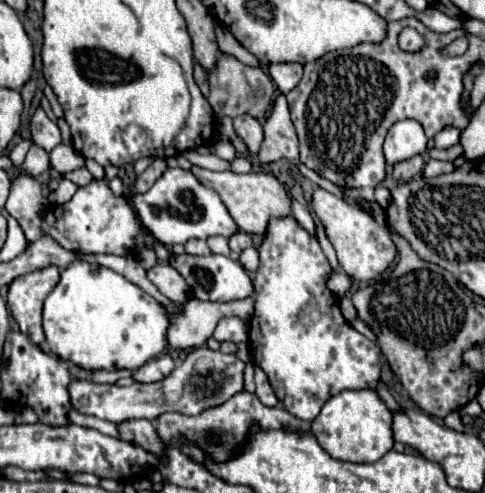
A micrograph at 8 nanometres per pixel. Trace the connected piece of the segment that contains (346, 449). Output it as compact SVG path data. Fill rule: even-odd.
M374 389L342 391L326 401L320 415L312 421L310 433L338 461L374 463L394 445L392 439L392 413Z

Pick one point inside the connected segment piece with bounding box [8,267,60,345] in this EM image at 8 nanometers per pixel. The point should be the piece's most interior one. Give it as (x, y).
(27, 293)

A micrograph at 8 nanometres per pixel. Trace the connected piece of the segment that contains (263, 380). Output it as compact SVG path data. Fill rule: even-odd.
M256 365L256 397L266 405L266 407L274 407L276 403L278 403L278 399L276 399L276 395L274 395L274 391L272 391L272 387L270 387L270 383L268 383L268 377L266 377L266 373Z

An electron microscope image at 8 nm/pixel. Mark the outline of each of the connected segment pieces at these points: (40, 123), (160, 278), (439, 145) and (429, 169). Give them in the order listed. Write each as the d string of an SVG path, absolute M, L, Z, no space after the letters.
M38 107L32 115L32 121L30 121L30 131L32 131L32 141L36 145L40 145L44 151L52 151L56 145L62 143L62 137L60 137L60 129L56 123L52 123L44 109Z
M158 263L152 269L148 269L146 275L158 287L158 291L162 295L166 295L168 299L172 299L176 303L182 303L188 299L188 295L190 295L188 285L184 285L184 279L180 277L180 273L176 273L176 269L172 269L170 265Z
M444 129L438 135L434 135L434 139L430 141L430 147L436 149L448 149L452 145L456 145L460 141L460 131L458 129Z
M430 159L430 161L424 165L422 175L424 175L426 179L430 179L430 177L438 177L438 175L442 175L442 173L452 173L452 171L454 171L454 165L452 165L450 161L434 161L434 159Z

